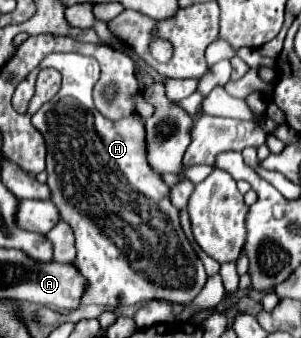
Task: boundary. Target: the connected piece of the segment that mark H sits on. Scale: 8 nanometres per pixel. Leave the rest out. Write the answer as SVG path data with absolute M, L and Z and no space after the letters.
M54 53L41 62L40 68L56 68L62 74L62 88L52 100L40 106L32 116L32 124L44 134L48 148L46 184L50 188L50 200L74 230L76 266L90 282L82 304L142 306L150 300L190 304L204 288L208 276L180 228L178 210L168 198L170 188L148 166L142 118L130 116L120 122L110 122L94 108L92 88L98 80L98 62L94 58L76 53Z

